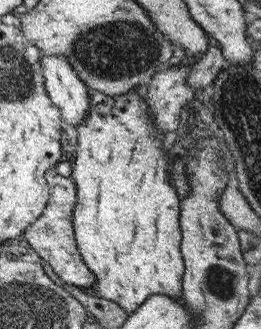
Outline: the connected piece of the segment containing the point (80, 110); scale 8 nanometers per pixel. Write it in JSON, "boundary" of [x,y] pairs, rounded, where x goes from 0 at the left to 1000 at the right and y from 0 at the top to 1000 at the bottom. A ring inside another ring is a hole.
{"boundary":[[[157,170],[157,219],[169,237],[169,264],[207,322],[234,340],[234,356],[280,389],[310,380],[341,343],[341,267],[287,225],[280,201],[245,173]]]}

